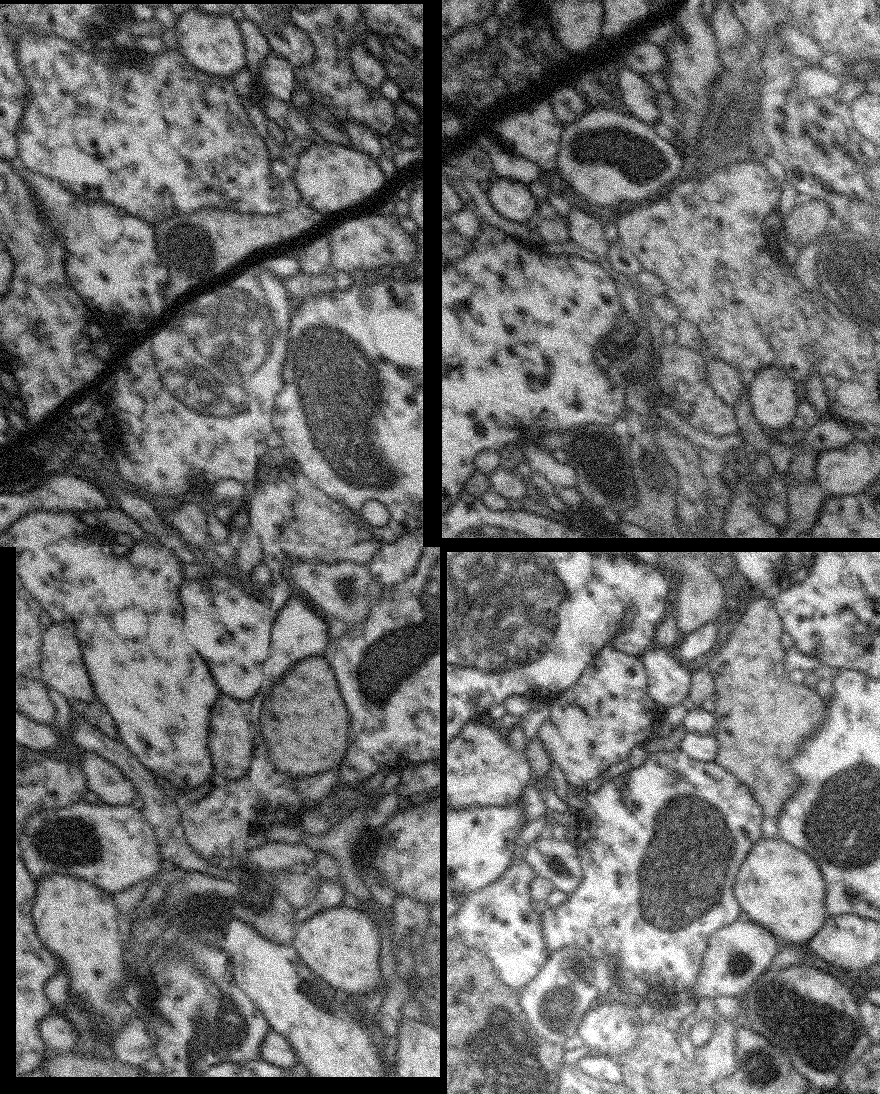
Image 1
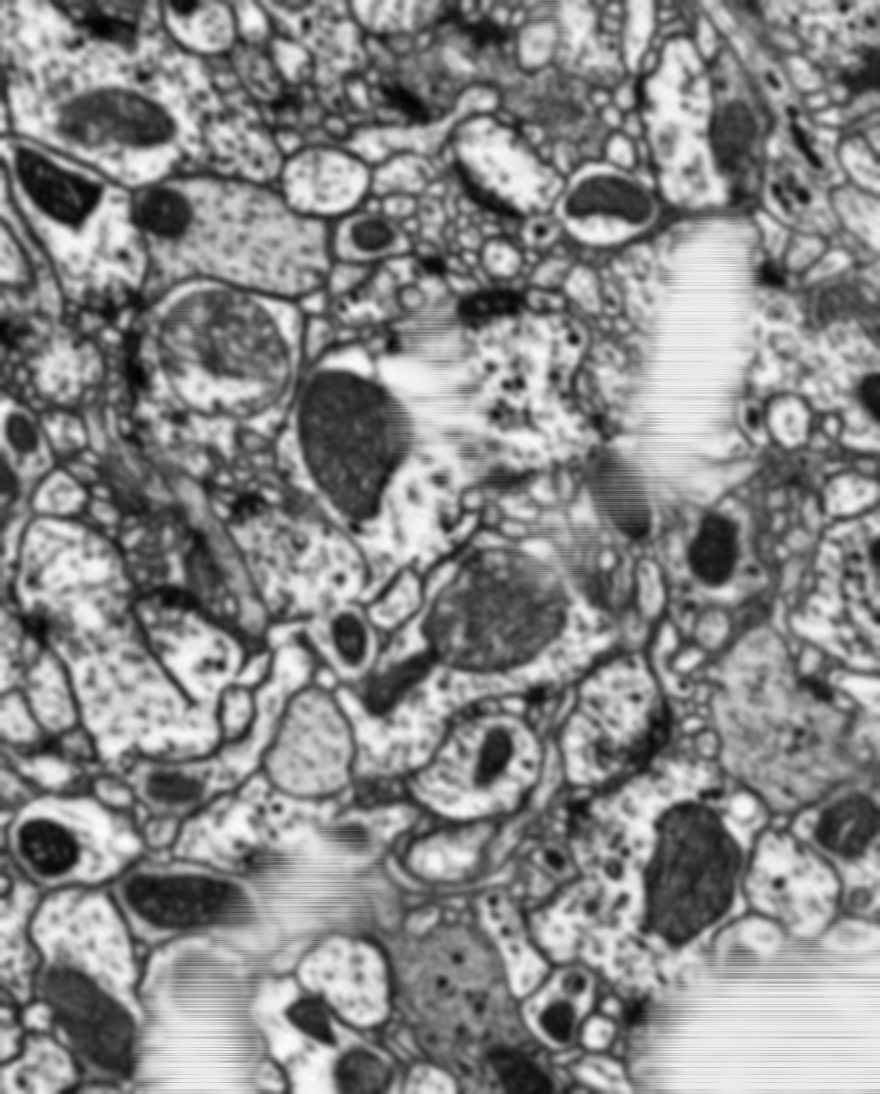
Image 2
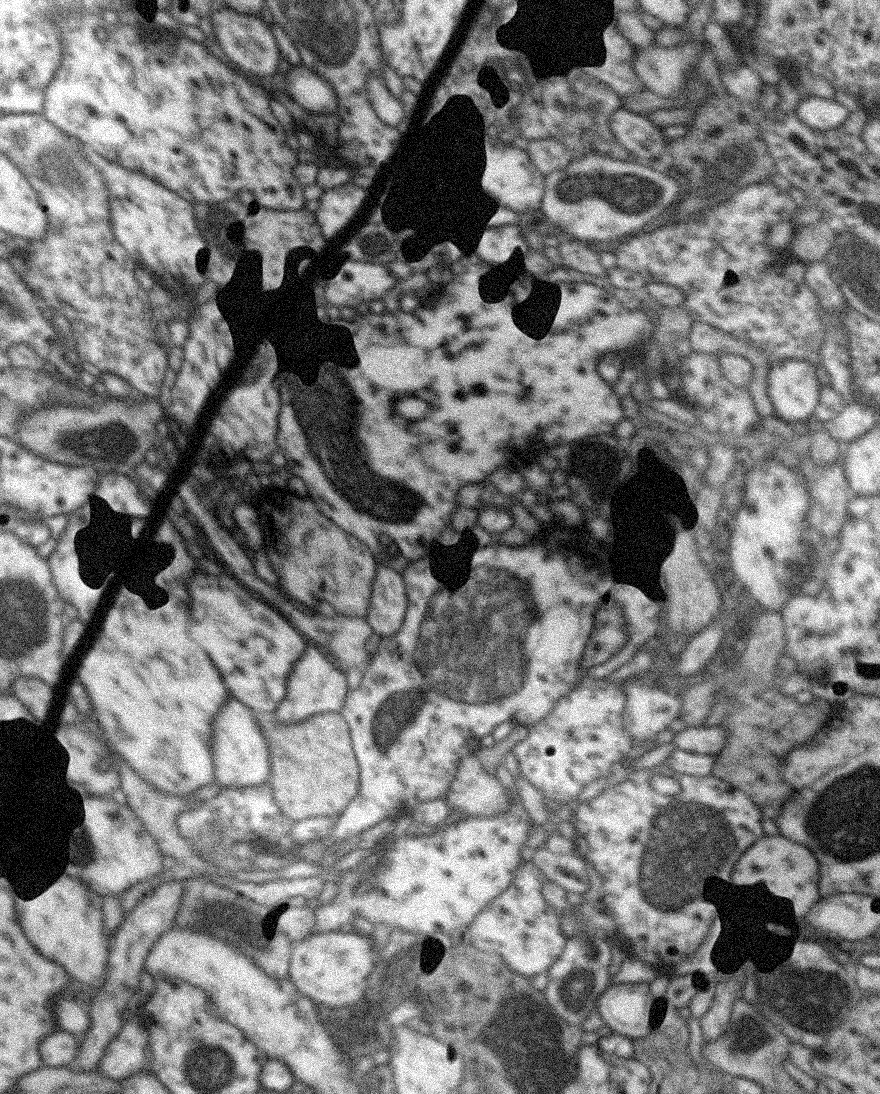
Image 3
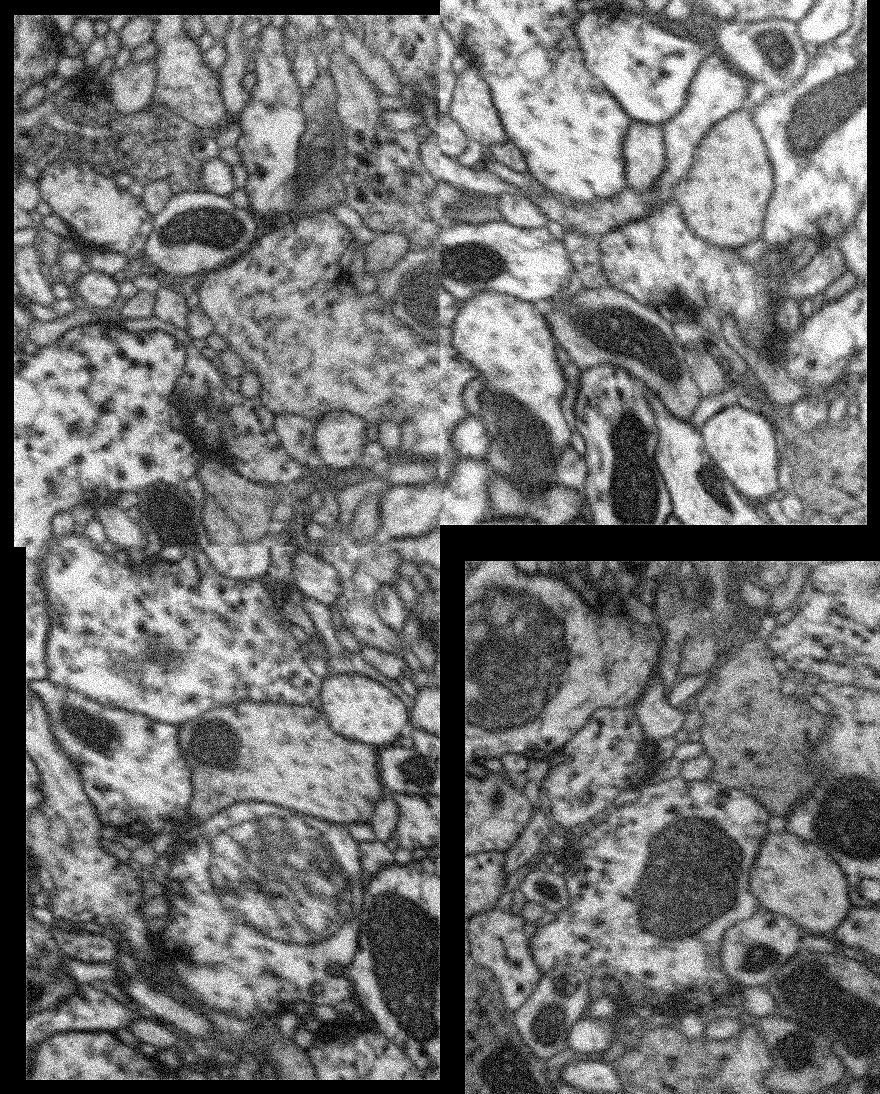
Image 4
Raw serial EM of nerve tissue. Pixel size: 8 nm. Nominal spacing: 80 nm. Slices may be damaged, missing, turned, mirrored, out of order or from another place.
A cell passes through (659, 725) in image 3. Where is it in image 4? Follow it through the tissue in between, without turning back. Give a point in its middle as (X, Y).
(662, 722)

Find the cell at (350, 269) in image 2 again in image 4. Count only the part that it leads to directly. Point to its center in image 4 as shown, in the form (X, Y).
(386, 815)

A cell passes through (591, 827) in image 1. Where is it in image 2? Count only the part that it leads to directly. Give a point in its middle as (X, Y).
(662, 861)

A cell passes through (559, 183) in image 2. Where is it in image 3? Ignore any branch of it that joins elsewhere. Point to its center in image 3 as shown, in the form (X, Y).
(505, 172)

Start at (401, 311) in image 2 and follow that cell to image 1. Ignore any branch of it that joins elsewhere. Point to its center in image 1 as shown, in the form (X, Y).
(361, 243)

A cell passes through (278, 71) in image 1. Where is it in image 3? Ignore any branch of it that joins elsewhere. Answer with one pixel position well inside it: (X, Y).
(304, 87)

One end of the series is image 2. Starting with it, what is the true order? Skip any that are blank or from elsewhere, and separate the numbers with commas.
2, 4, 1, 3

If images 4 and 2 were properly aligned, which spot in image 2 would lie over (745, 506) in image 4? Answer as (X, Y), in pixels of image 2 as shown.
(354, 1038)

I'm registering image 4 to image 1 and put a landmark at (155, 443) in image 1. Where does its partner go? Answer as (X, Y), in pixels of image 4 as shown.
(223, 967)

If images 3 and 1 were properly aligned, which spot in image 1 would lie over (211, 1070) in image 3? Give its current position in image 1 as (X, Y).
(222, 1033)

